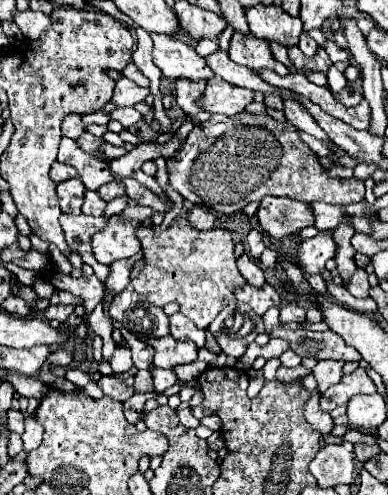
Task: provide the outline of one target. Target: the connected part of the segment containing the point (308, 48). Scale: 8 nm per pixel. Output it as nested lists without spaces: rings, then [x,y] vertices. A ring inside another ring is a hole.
[[[302,33],[302,35],[300,35],[298,49],[300,49],[306,57],[314,57],[314,55],[316,55],[316,51],[318,51],[318,43],[316,43],[308,33]]]

